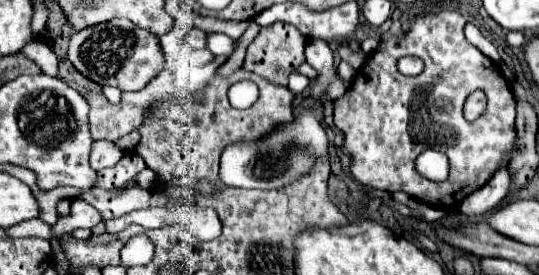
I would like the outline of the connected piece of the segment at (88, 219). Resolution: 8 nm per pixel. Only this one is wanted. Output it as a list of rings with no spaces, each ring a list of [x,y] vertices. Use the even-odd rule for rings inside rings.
[[[74,201],[70,215],[68,217],[60,217],[58,223],[52,229],[56,229],[56,237],[62,237],[70,229],[76,229],[76,227],[92,229],[100,221],[102,221],[102,215],[92,205],[86,205],[84,201]]]

